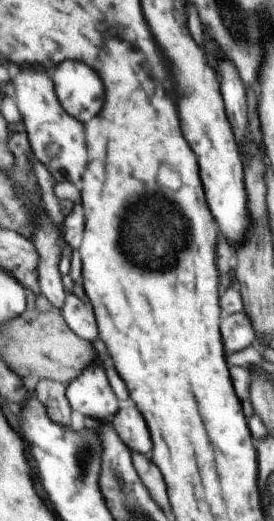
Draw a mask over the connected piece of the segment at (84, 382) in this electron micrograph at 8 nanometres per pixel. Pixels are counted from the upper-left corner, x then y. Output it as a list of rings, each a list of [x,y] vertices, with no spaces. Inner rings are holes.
[[[99,357],[96,364],[88,366],[79,377],[76,377],[75,381],[67,385],[67,396],[73,410],[104,424],[112,421],[112,418],[119,412],[122,402],[118,400],[118,396],[114,394],[110,382],[108,382],[108,376],[106,376],[102,361]]]

